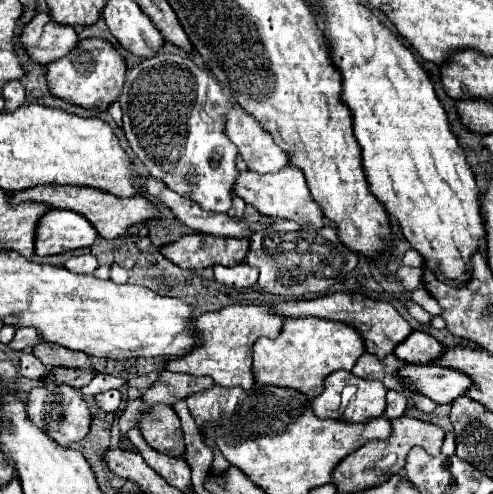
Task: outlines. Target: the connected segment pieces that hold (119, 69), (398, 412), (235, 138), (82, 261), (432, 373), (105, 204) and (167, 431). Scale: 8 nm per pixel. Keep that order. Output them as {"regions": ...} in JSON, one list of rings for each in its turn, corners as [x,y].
{"regions":[[[[85,38],[73,48],[71,54],[47,66],[47,84],[51,88],[51,94],[59,98],[65,98],[83,108],[105,110],[109,104],[117,100],[125,82],[125,72],[127,72],[125,58],[113,44],[109,44],[109,40]]],[[[387,392],[387,410],[385,416],[387,418],[399,418],[405,414],[407,408],[407,400],[403,400],[403,396],[399,396],[399,392]]],[[[233,110],[227,114],[225,132],[239,148],[247,168],[257,174],[273,174],[291,164],[287,150],[279,148],[271,134],[247,112]]],[[[81,254],[81,256],[73,256],[63,264],[67,270],[75,272],[75,274],[93,274],[97,268],[97,260],[91,254]]],[[[407,364],[407,368],[403,368],[403,376],[407,376],[411,384],[419,384],[419,392],[437,404],[451,404],[471,388],[471,376],[437,364]]],[[[47,184],[47,186],[33,186],[21,192],[15,192],[15,196],[11,194],[11,200],[15,202],[23,202],[23,200],[35,200],[35,202],[45,202],[51,204],[53,208],[63,208],[63,210],[75,210],[87,216],[87,220],[91,220],[91,224],[95,224],[95,230],[99,232],[101,238],[113,240],[119,238],[127,228],[147,222],[147,220],[155,220],[161,218],[159,208],[143,198],[143,196],[135,196],[135,198],[117,198],[111,196],[107,192],[101,192],[99,188],[81,188],[81,186],[59,186],[59,184]]],[[[141,400],[127,404],[127,408],[119,416],[121,432],[127,432],[133,424],[141,424],[141,434],[145,442],[161,454],[181,458],[185,444],[179,418],[171,406],[157,404],[145,410]]]]}

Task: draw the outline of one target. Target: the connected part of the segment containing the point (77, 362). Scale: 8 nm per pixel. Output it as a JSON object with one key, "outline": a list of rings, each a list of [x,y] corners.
{"outline":[[[39,342],[31,352],[45,366],[67,366],[67,368],[91,366],[89,356],[85,352],[75,352],[75,350],[69,350],[69,348],[63,348],[59,344],[51,344],[51,342]]]}

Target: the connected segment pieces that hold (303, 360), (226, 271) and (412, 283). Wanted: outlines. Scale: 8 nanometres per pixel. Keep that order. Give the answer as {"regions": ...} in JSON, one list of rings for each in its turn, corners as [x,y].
{"regions":[[[[285,318],[285,326],[279,334],[279,338],[259,338],[253,346],[253,372],[259,384],[273,384],[273,386],[293,386],[307,394],[309,398],[315,398],[325,388],[325,378],[331,372],[337,370],[351,370],[355,360],[365,352],[363,338],[359,332],[355,332],[353,326],[345,322],[335,320],[323,320],[323,318]]],[[[237,264],[237,266],[213,266],[215,280],[223,286],[229,288],[249,288],[257,282],[259,272],[247,264]]],[[[401,266],[401,268],[397,270],[397,276],[395,276],[395,278],[403,284],[403,288],[405,288],[405,290],[415,290],[417,286],[421,286],[421,276],[423,276],[421,268]]]]}

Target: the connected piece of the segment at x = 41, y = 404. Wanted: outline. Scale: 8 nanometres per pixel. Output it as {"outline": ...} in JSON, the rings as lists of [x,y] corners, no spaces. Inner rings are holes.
{"outline":[[[51,374],[43,376],[39,380],[39,384],[35,388],[31,388],[31,392],[27,396],[27,414],[43,432],[47,432],[53,440],[57,440],[63,446],[81,442],[87,436],[87,432],[91,428],[91,420],[93,420],[81,390],[71,388],[67,384],[57,384]]]}

